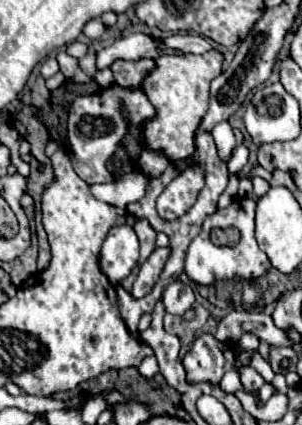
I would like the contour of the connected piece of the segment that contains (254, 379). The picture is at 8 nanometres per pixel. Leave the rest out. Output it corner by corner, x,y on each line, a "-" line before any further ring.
241,367
241,371
239,371
239,379
241,379
243,391
249,393
249,395
253,395
255,401
259,403
257,393
259,393
259,387
265,383
265,379
261,379
261,375
259,375
257,371
253,371
251,367

